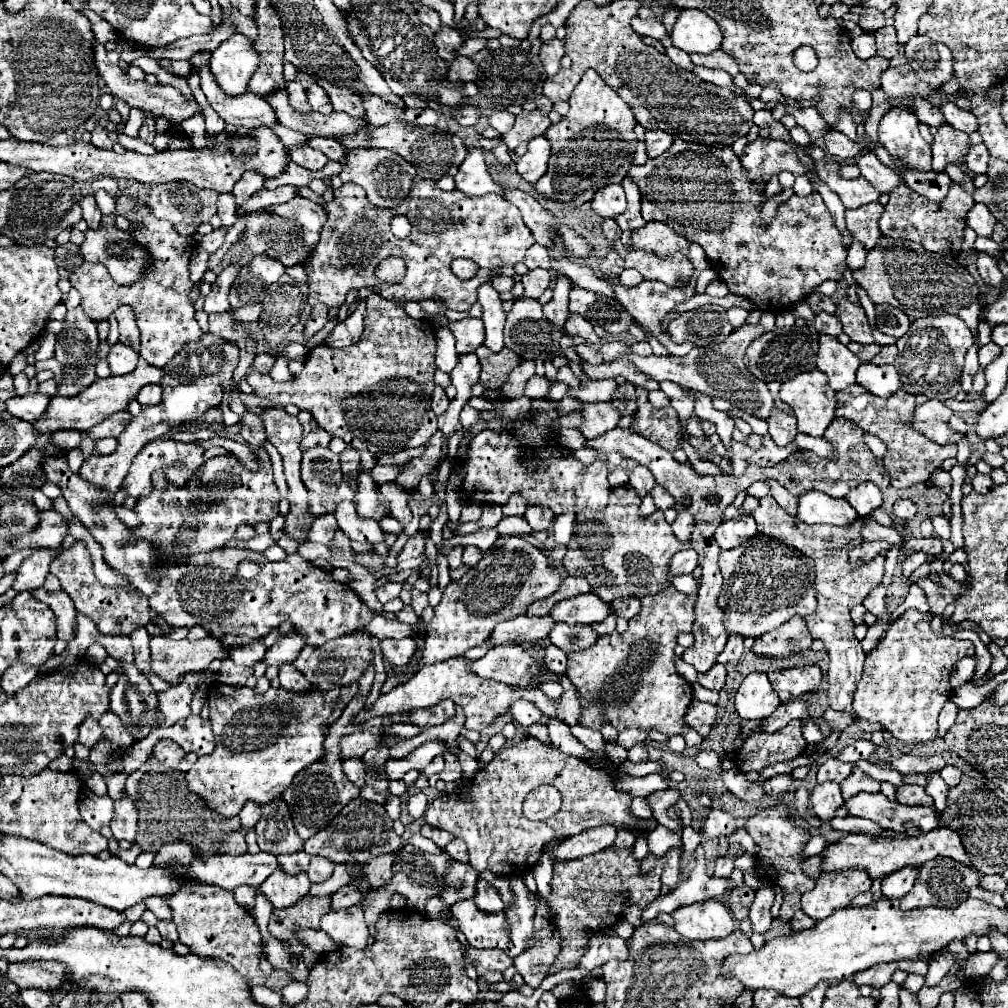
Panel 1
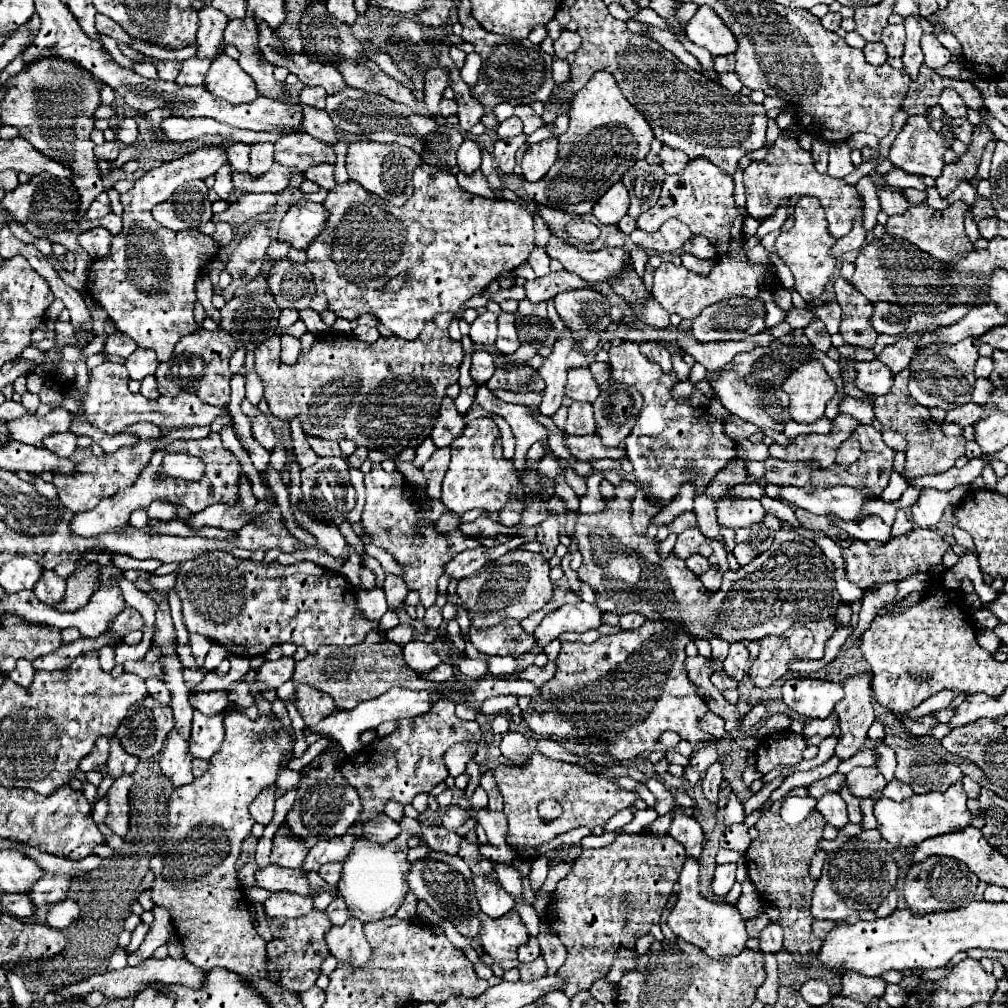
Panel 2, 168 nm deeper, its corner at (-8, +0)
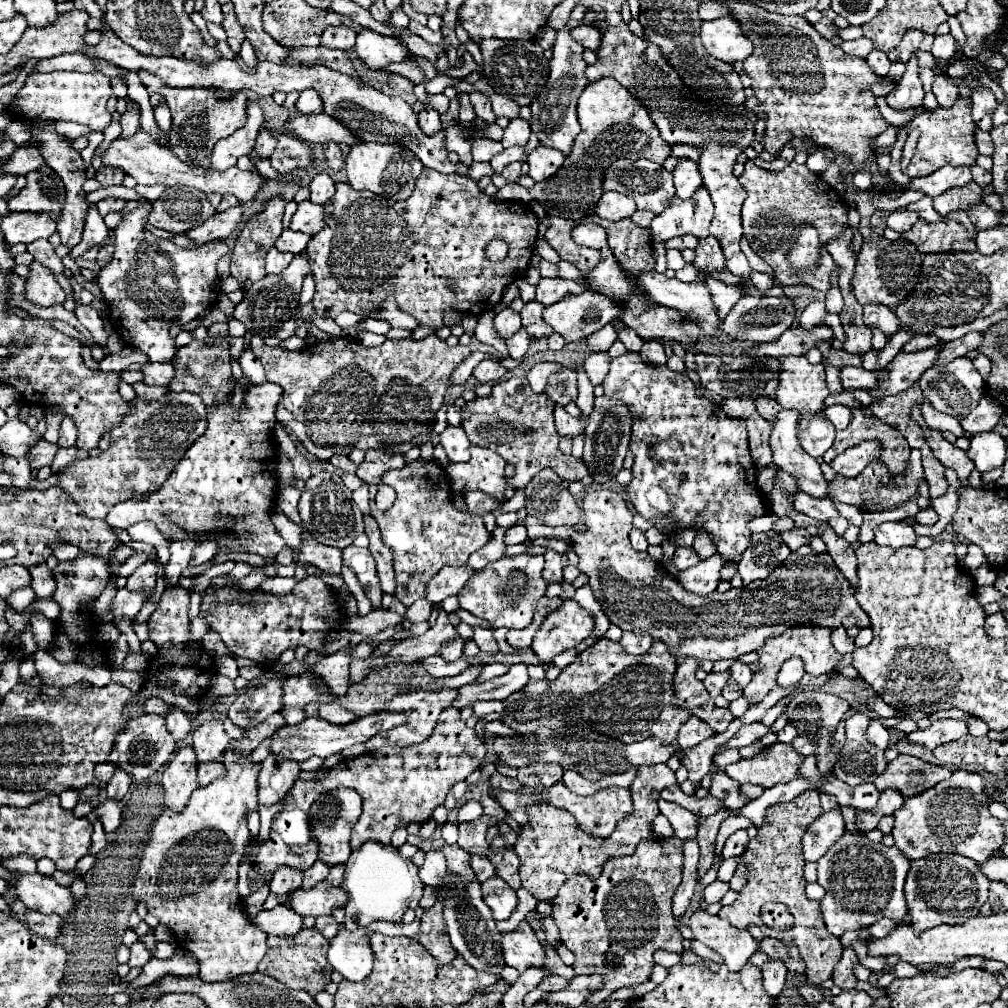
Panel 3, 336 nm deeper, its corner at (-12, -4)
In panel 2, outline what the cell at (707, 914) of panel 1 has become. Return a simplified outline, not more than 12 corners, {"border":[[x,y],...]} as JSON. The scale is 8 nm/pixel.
{"border":[[685,861],[667,925],[711,959],[739,955],[741,913],[699,895],[699,863]]}

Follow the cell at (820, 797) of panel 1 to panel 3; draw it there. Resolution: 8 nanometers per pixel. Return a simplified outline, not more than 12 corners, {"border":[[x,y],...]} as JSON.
{"border":[[841,807],[803,835],[805,861],[817,861],[845,833]]}

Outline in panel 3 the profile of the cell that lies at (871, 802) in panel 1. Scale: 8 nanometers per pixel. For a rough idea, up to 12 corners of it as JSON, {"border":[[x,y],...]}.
{"border":[[963,769],[893,813],[907,859],[1003,845],[983,779]]}

